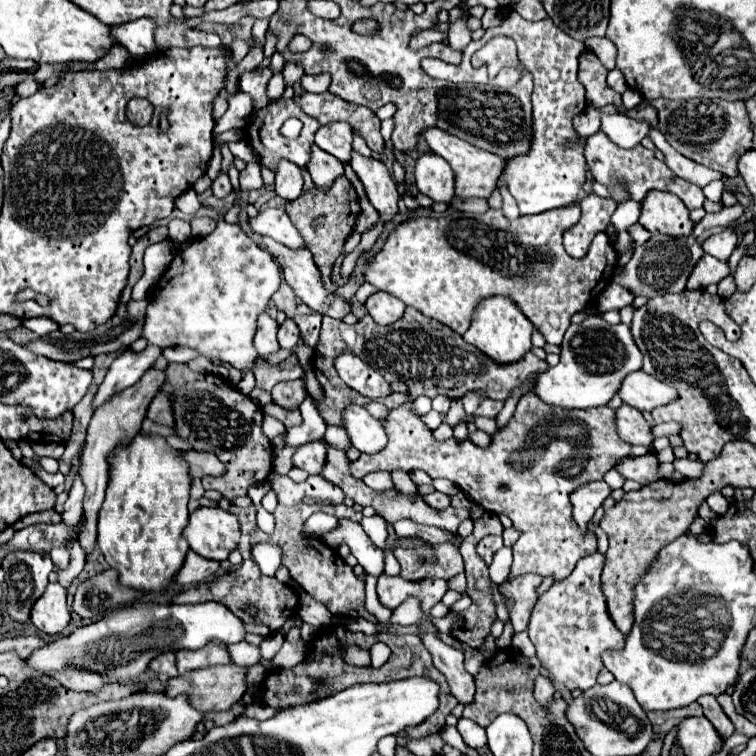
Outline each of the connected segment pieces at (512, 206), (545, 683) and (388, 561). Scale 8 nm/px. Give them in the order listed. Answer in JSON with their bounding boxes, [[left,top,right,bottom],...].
[[501,190,519,220],[535,674,555,706],[384,550,400,576]]

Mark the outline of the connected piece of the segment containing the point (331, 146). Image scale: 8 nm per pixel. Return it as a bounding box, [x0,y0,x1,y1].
[315,122,351,162]

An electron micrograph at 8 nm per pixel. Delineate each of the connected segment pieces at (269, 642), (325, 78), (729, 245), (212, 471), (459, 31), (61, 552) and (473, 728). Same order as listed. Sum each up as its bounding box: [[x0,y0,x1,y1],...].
[[261,634,283,658],[301,74,329,92],[703,228,737,260],[181,450,225,478],[447,20,471,52],[49,546,69,568],[457,718,487,748]]

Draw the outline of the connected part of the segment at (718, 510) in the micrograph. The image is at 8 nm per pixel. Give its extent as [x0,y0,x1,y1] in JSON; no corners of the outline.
[707,492,729,514]

